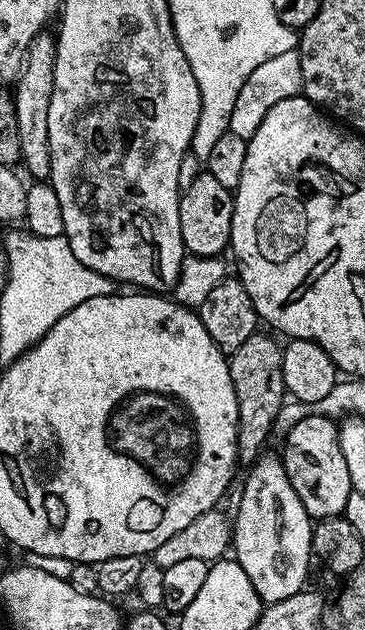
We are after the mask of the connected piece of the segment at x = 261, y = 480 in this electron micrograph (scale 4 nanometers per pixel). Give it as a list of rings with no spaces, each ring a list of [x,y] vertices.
[[[260,457],[246,473],[248,476],[242,481],[244,492],[241,494],[241,504],[233,510],[233,558],[241,564],[241,568],[245,568],[249,584],[253,584],[257,596],[264,604],[289,600],[289,596],[300,593],[304,589],[303,581],[307,578],[307,569],[310,568],[311,562],[313,563],[313,519],[307,515],[305,504],[301,504],[297,492],[289,484],[282,457],[267,457]]]

